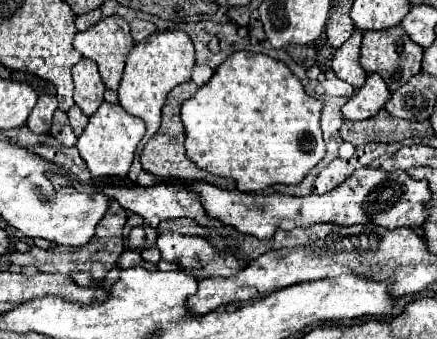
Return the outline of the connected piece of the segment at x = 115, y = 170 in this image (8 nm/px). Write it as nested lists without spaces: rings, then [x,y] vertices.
[[[103,102],[99,110],[89,118],[89,124],[85,126],[83,134],[77,140],[79,154],[85,160],[91,172],[91,178],[97,180],[105,176],[111,176],[111,178],[127,176],[131,162],[135,158],[135,148],[141,142],[143,134],[145,134],[145,122],[141,122],[141,118],[127,114],[119,104]]]

